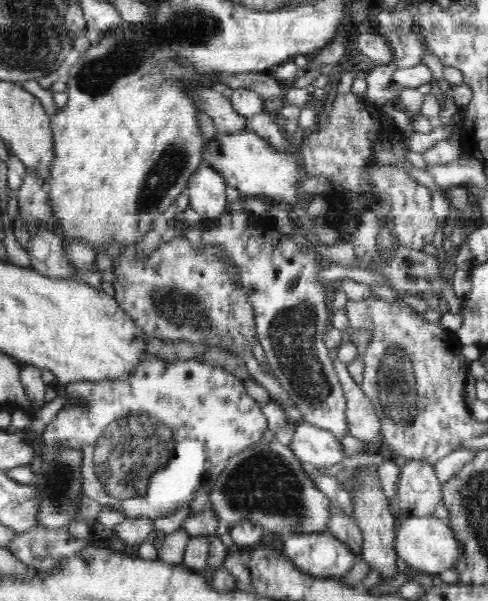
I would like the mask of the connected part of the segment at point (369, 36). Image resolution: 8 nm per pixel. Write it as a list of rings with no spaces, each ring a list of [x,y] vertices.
[[[369,22],[355,25],[358,32],[357,50],[367,55],[376,66],[387,66],[393,60],[393,51],[380,34],[372,33],[368,27]]]

